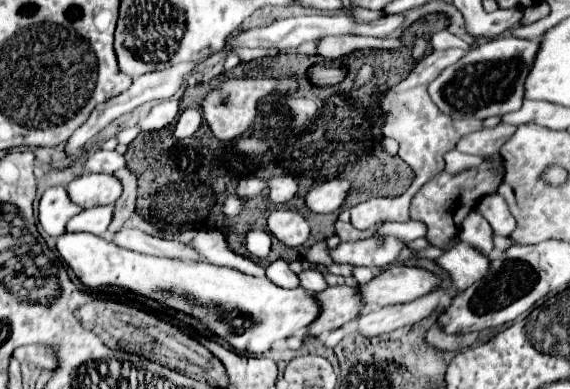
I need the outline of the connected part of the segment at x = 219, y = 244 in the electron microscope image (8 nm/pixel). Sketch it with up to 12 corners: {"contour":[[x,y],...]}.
{"contour":[[221,229],[201,231],[191,245],[213,265],[265,277],[265,267],[237,255]]}

